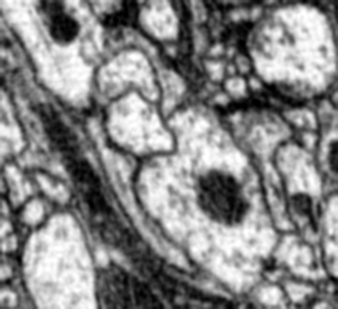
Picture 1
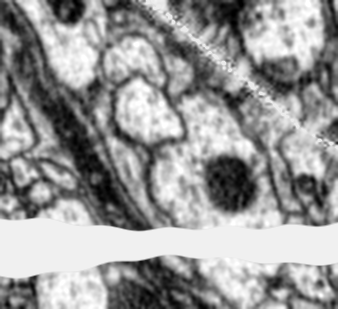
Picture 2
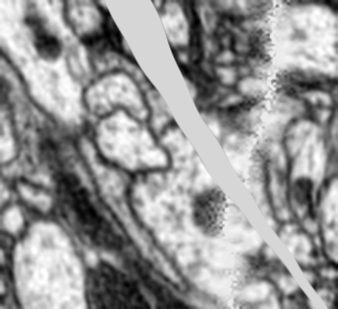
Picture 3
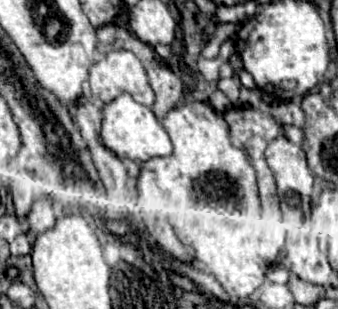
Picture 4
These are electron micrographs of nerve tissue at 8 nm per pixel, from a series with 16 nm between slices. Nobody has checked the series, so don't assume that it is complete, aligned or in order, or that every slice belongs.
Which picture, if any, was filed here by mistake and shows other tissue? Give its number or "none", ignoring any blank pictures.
none

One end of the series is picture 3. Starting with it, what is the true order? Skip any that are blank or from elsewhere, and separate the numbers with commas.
3, 1, 2, 4

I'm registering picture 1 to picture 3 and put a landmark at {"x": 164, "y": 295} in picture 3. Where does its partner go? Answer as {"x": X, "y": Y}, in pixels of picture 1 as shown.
{"x": 180, "y": 289}

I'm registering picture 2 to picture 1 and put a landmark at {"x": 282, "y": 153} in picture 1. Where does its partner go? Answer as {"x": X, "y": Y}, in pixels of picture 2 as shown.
{"x": 287, "y": 142}

